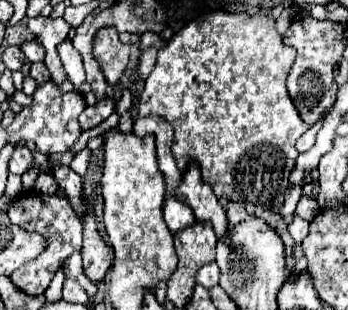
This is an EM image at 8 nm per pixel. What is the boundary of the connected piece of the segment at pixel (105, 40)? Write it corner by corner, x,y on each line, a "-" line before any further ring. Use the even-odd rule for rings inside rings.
104,27
94,37
92,55
98,61
108,85
116,87
120,75
124,73
124,69
128,65
130,45
124,45
118,39
118,31
114,27

